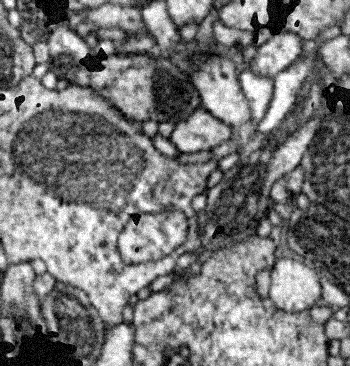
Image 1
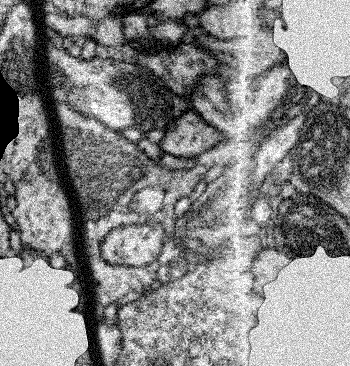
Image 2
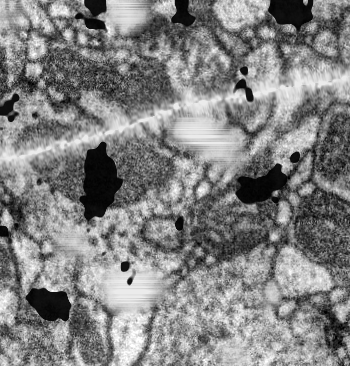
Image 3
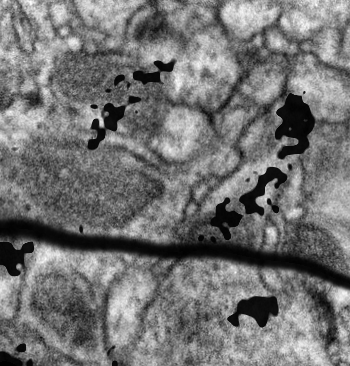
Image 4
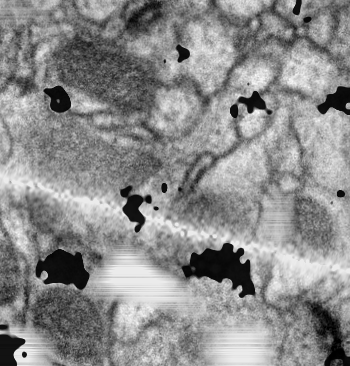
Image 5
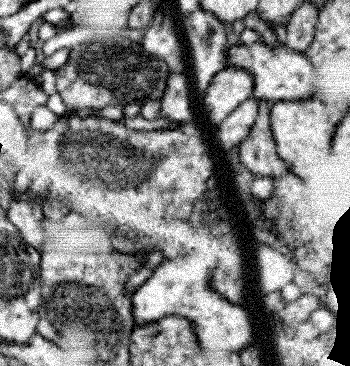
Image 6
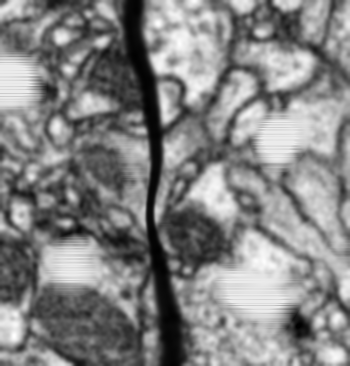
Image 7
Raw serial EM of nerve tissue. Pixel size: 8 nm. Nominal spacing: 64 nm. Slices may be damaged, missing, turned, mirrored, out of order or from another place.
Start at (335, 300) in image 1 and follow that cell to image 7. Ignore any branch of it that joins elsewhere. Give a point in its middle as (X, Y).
(339, 320)

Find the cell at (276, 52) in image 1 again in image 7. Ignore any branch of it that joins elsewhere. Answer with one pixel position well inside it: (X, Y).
(241, 87)

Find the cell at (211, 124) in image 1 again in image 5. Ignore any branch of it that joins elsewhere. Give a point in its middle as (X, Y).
(174, 109)

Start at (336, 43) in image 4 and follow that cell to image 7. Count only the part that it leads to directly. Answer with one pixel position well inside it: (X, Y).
(314, 14)

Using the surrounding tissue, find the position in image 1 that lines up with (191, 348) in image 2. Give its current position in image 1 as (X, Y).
(203, 339)

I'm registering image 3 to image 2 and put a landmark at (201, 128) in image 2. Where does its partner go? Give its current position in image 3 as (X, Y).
(215, 115)

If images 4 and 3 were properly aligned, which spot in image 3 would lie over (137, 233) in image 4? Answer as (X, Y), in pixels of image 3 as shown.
(149, 210)

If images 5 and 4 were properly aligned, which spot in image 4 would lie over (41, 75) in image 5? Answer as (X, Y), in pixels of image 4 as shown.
(45, 91)

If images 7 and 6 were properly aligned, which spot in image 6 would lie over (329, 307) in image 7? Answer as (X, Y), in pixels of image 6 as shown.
(317, 312)

